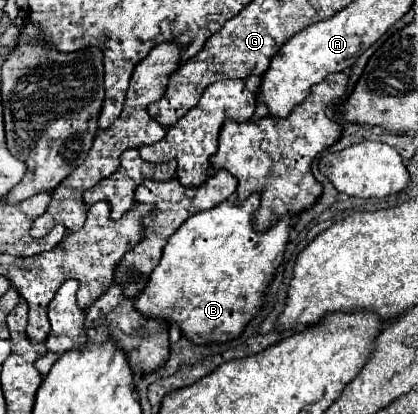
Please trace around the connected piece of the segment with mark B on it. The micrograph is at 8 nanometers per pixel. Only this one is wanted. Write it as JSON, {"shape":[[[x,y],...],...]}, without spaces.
{"shape":[[[257,191],[241,203],[227,199],[211,209],[191,215],[167,241],[159,265],[153,269],[147,287],[137,299],[137,309],[147,317],[177,323],[181,327],[181,333],[187,335],[193,343],[221,343],[237,337],[257,315],[261,307],[261,297],[275,269],[283,261],[283,253],[289,245],[289,231],[293,227],[293,217],[281,215],[277,217],[275,225],[265,231],[257,231],[253,223],[253,213],[259,209],[259,199],[261,193]]]}

